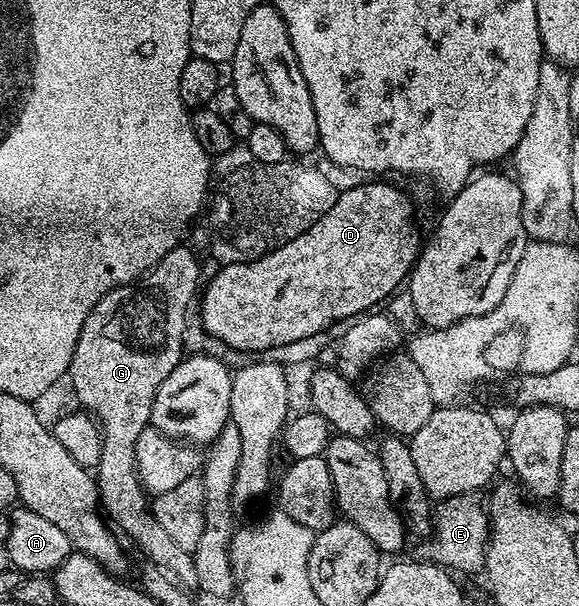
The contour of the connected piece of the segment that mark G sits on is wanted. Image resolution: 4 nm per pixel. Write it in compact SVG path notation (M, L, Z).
M187 246L169 250L169 254L165 254L165 258L161 258L161 262L157 262L157 266L146 276L140 276L132 284L121 284L111 289L103 295L101 302L97 302L97 306L93 306L89 318L85 318L85 326L81 326L81 334L77 338L77 346L73 350L69 369L71 388L75 391L76 402L79 403L76 405L82 411L94 416L103 434L101 462L98 468L94 469L93 475L99 485L99 502L106 519L124 537L127 535L159 567L156 569L162 575L184 590L198 589L195 557L192 553L181 550L181 546L177 546L177 542L173 542L173 538L169 538L169 534L161 530L157 518L151 512L152 501L141 486L135 463L137 438L141 430L145 430L151 423L153 398L157 398L161 382L169 378L171 371L184 357L183 336L189 329L187 307L194 300L196 303L200 288L198 258L187 249Z

